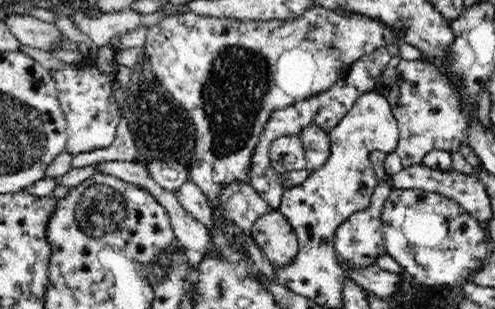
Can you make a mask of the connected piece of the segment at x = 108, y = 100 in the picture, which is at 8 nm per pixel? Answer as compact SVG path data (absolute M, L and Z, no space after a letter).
M85 56L81 66L83 68L77 68L77 64L67 64L63 70L51 70L51 76L59 90L57 96L67 120L67 152L73 156L109 148L117 138L117 126L121 120L111 80L107 80L107 76L97 70L93 58Z

